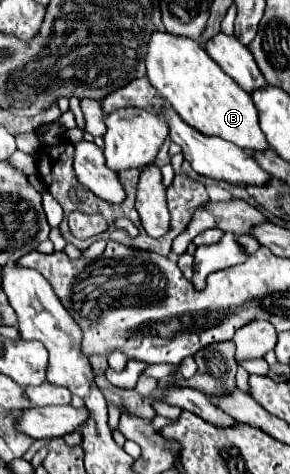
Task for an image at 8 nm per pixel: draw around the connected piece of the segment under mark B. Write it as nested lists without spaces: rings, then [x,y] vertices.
[[[153,33],[151,41],[147,45],[147,61],[145,63],[147,63],[147,77],[149,77],[151,85],[173,105],[177,115],[187,125],[191,125],[199,133],[207,133],[209,137],[221,137],[225,141],[231,141],[237,147],[247,149],[247,151],[263,153],[263,151],[271,149],[271,145],[267,143],[267,139],[259,127],[257,109],[255,109],[251,97],[243,89],[239,89],[239,85],[235,85],[235,81],[193,39],[175,37],[171,33]]]

